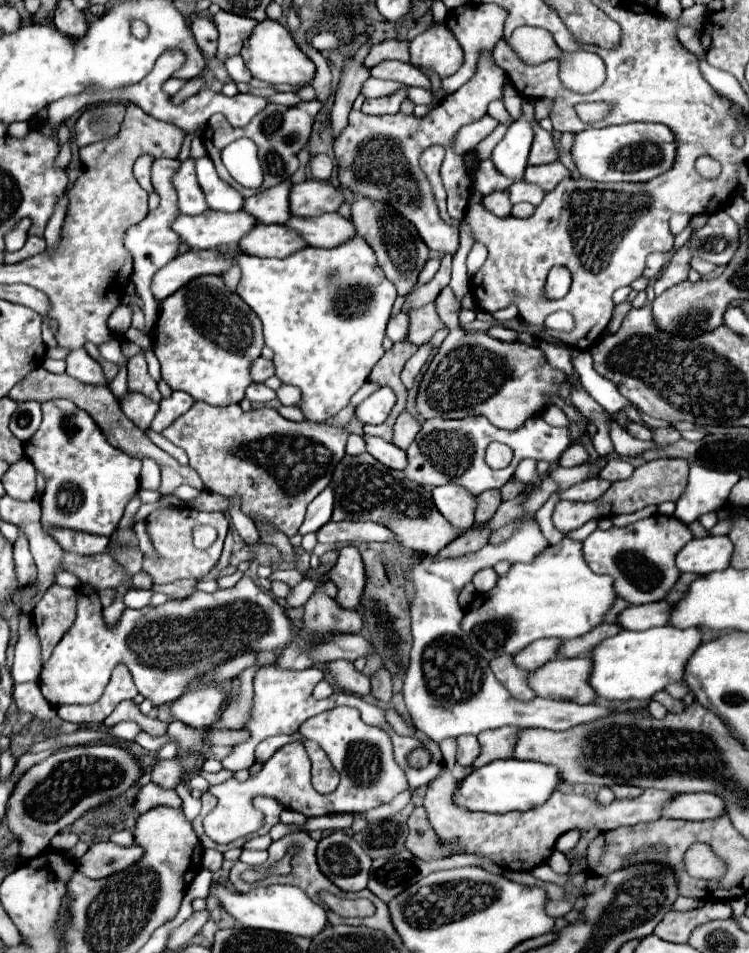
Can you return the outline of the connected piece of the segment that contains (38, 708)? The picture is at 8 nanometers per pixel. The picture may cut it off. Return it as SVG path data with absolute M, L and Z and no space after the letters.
M26 682L14 686L14 702L18 710L30 712L38 720L52 720L56 716L56 708L46 702L46 698L40 692L38 682Z

